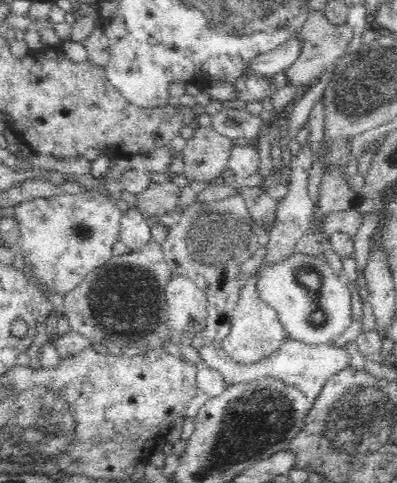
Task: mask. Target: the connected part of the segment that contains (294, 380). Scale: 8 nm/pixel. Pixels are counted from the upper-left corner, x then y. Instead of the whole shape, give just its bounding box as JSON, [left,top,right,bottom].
[198,338,353,406]

